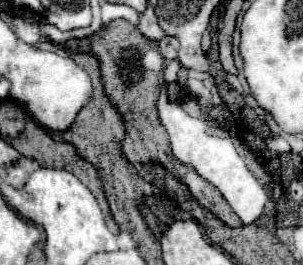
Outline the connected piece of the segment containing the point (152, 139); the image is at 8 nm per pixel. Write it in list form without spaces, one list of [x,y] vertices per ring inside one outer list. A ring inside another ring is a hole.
[[[116,19],[116,21],[104,25],[98,35],[90,37],[90,47],[92,47],[94,57],[100,63],[104,93],[110,99],[110,103],[120,111],[120,115],[124,117],[124,123],[126,123],[126,139],[122,141],[122,151],[124,151],[126,159],[132,165],[134,163],[160,163],[166,171],[170,171],[172,175],[182,179],[190,171],[190,167],[182,165],[180,161],[176,165],[176,157],[172,155],[168,135],[160,127],[158,113],[156,113],[156,101],[158,101],[158,91],[160,91],[162,79],[160,79],[160,75],[146,71],[140,63],[142,55],[148,49],[156,49],[156,43],[146,39],[132,23],[128,23],[124,19]]]

